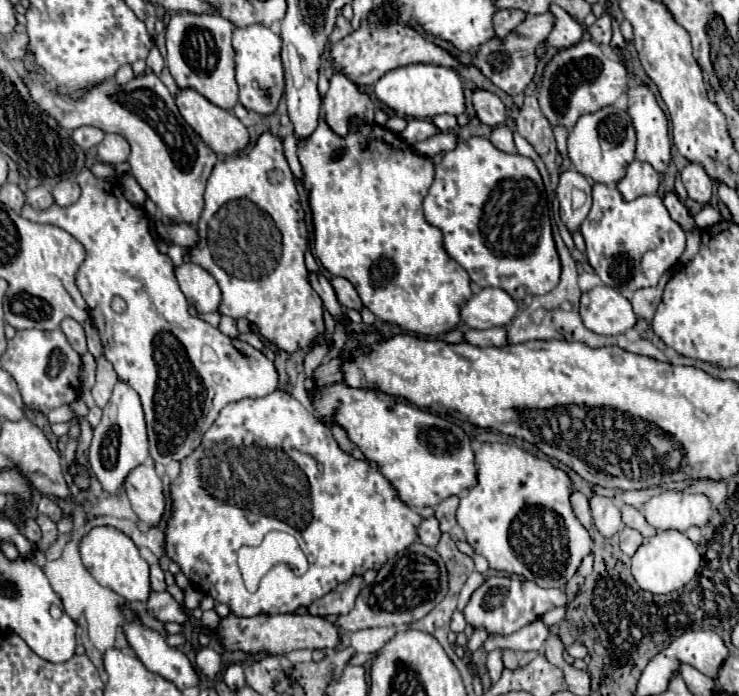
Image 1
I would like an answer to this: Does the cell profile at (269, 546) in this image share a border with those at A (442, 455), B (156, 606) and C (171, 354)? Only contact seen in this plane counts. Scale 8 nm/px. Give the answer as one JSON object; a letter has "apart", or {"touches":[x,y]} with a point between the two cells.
{"A":{"touches":[396,490]},"B":"apart","C":{"touches":[249,398]}}

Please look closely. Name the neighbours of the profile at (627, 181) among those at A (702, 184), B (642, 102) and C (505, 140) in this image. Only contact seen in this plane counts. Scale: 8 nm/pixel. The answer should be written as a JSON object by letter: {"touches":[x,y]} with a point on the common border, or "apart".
{"A":"apart","B":{"touches":[650,165]},"C":"apart"}

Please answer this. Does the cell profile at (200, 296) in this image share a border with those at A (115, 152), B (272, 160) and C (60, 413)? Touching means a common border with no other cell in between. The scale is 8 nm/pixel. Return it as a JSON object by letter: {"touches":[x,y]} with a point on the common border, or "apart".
{"A":"apart","B":{"touches":[211,276]},"C":"apart"}

